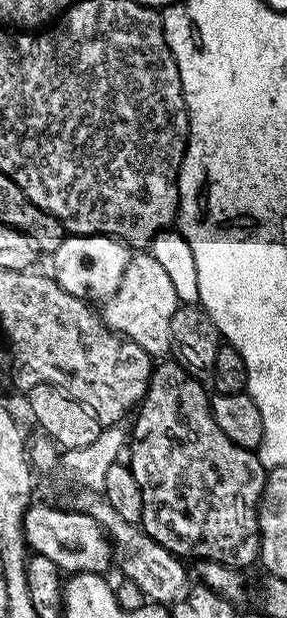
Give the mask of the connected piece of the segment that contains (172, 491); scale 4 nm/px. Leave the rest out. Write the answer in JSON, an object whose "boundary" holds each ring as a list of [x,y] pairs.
{"boundary":[[[161,360],[153,367],[153,375],[149,377],[149,386],[145,390],[145,396],[136,407],[137,419],[131,426],[131,441],[128,446],[131,450],[131,460],[128,464],[129,471],[135,476],[135,484],[139,484],[139,492],[143,496],[143,512],[139,523],[147,536],[151,536],[163,548],[167,548],[172,554],[176,554],[182,560],[204,560],[207,562],[224,562],[226,566],[246,568],[252,562],[256,563],[261,556],[261,529],[259,528],[258,510],[261,508],[261,497],[265,491],[265,475],[267,467],[261,463],[254,451],[235,444],[225,435],[223,428],[213,415],[210,395],[205,395],[205,390],[200,381],[192,378],[189,373],[175,360]]]}

